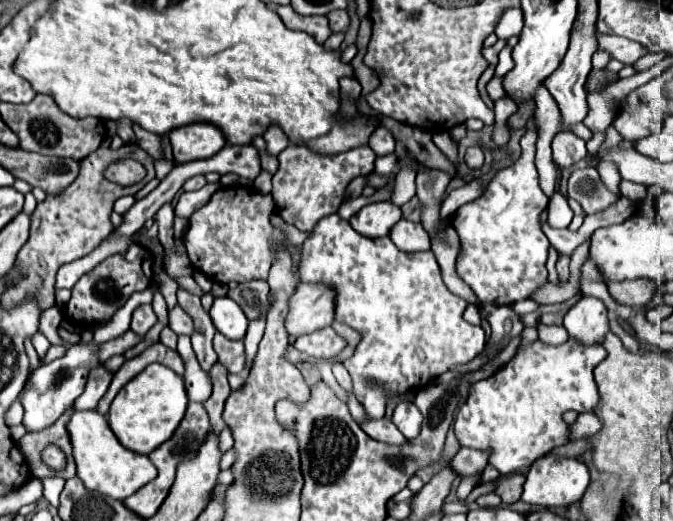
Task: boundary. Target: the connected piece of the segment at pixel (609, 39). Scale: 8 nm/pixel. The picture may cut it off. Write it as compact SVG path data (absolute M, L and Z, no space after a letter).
M597 32L597 50L605 50L611 54L611 58L623 62L623 64L633 64L635 60L639 60L643 54L647 54L647 48L643 48L639 42L633 42L629 38L621 38L621 36L609 36L609 34L601 34Z

